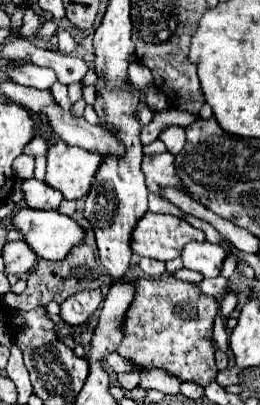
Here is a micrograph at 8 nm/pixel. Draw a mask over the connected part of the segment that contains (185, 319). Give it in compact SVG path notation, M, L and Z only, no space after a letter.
M134 277L134 301L126 311L122 325L124 339L118 345L120 357L142 367L162 369L182 383L198 383L206 387L214 381L218 369L214 365L214 347L210 343L212 321L218 313L214 297L202 295L194 283L178 281L174 277Z

